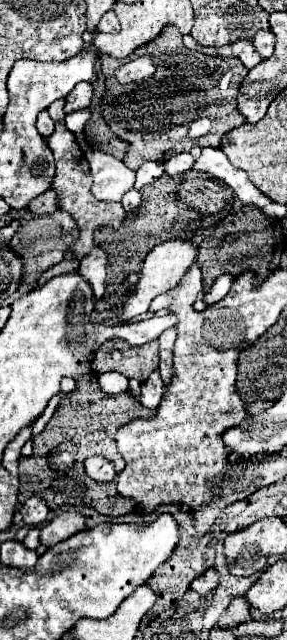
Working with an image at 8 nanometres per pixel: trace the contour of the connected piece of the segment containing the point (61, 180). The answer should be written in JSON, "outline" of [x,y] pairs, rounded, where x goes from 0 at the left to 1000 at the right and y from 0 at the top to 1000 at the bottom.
{"outline":[[[223,155],[216,158],[188,158],[174,167],[167,167],[167,177],[174,183],[188,186],[195,192],[195,202],[188,208],[167,214],[167,230],[174,236],[188,239],[188,252],[195,252],[195,273],[188,273],[188,283],[181,283],[181,298],[202,302],[202,327],[209,330],[230,330],[251,336],[251,342],[265,345],[272,352],[272,373],[244,383],[244,389],[230,392],[223,405],[293,405],[334,383],[328,377],[328,361],[334,358],[411,358],[425,352],[425,342],[432,342],[432,323],[425,317],[369,317],[369,314],[341,314],[328,311],[328,305],[314,302],[314,289],[321,289],[321,277],[314,277],[314,258],[293,245],[293,239],[279,236],[279,230],[265,227],[265,217],[258,217],[258,208],[237,205],[237,198],[223,195]]]}

